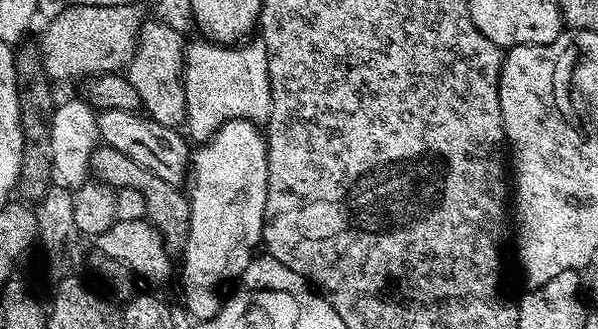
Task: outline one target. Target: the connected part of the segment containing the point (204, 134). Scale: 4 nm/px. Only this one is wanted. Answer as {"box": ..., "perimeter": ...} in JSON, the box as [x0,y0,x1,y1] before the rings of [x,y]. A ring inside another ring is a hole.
{"box":[184,39,272,143],"perimeter":[[[199,39],[187,46],[184,50],[184,111],[186,114],[186,133],[193,142],[203,143],[208,140],[212,134],[220,130],[220,126],[226,121],[251,121],[253,123],[267,122],[272,106],[272,92],[270,91],[270,75],[268,74],[268,56],[266,55],[266,43],[262,39],[245,40],[243,43],[217,43],[207,39]]]}

